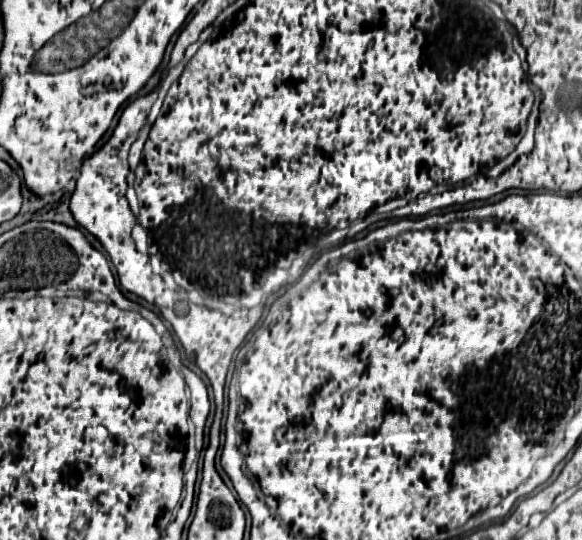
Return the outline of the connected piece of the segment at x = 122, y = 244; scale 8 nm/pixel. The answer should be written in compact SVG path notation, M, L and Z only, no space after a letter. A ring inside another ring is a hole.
M150 92L146 96L138 96L136 100L132 100L124 108L124 112L118 120L118 126L114 128L110 140L100 150L96 150L92 154L92 158L88 158L84 162L80 178L76 182L76 190L74 190L72 200L70 200L70 212L74 216L74 220L82 228L86 228L92 236L96 236L100 240L100 244L104 246L112 264L118 270L118 280L120 280L122 288L144 298L146 302L154 302L162 294L164 282L160 276L154 276L148 256L140 254L134 246L134 240L130 236L130 232L134 228L134 214L128 206L128 200L124 198L124 194L128 188L126 176L130 172L128 150L130 150L132 142L136 140L138 132L142 130L142 126L146 124L146 118L150 114L152 104L154 104L154 94Z

